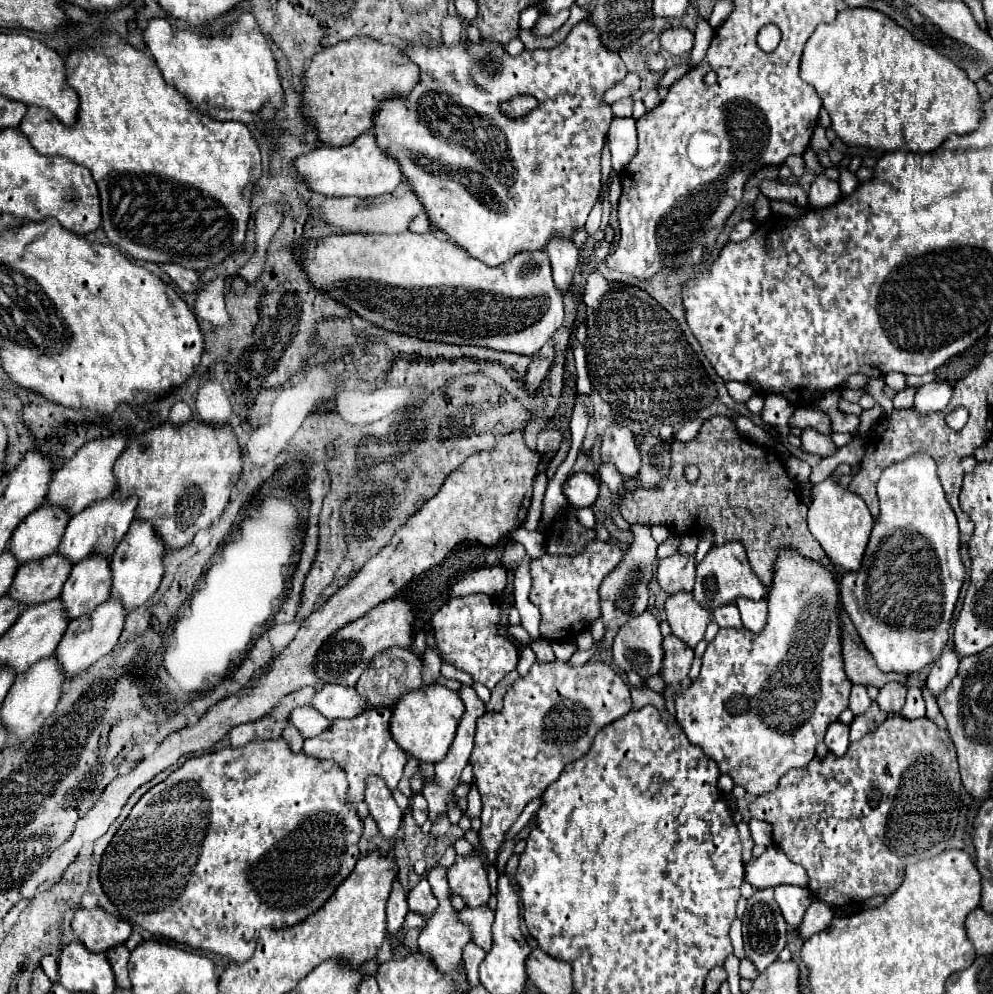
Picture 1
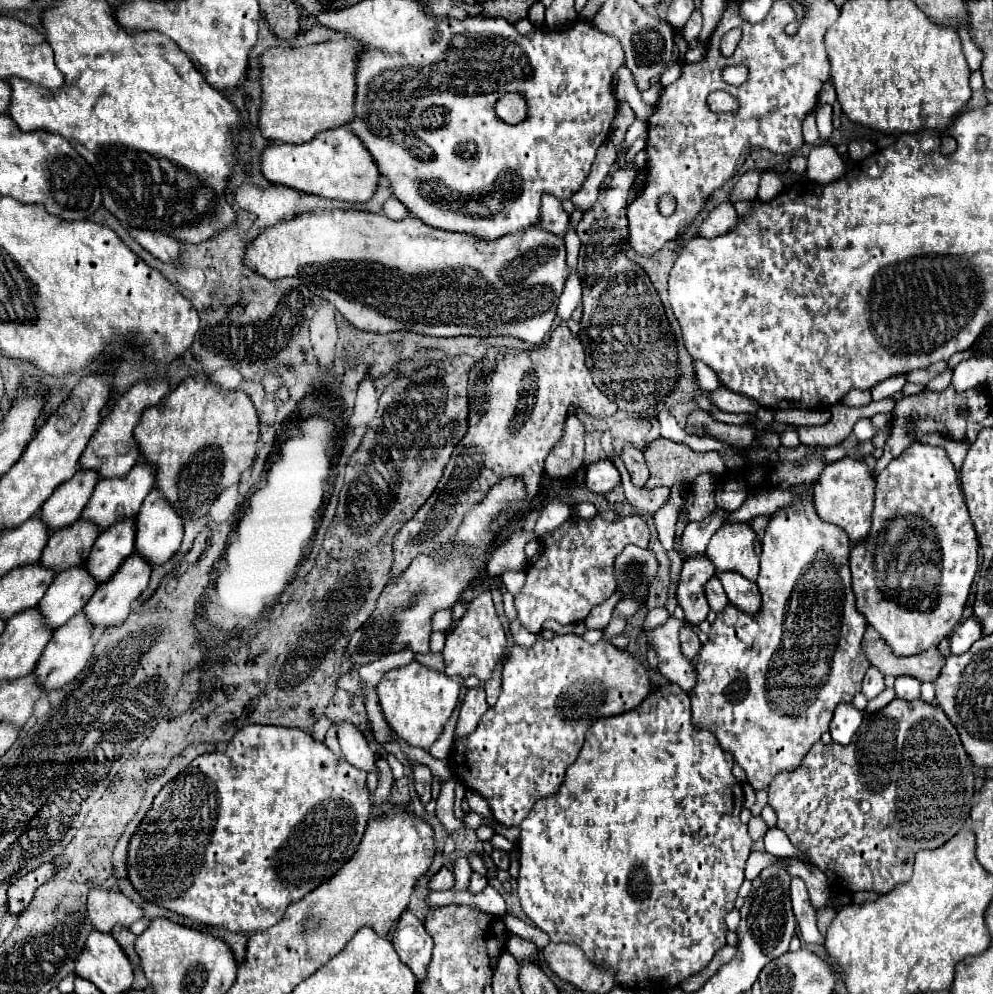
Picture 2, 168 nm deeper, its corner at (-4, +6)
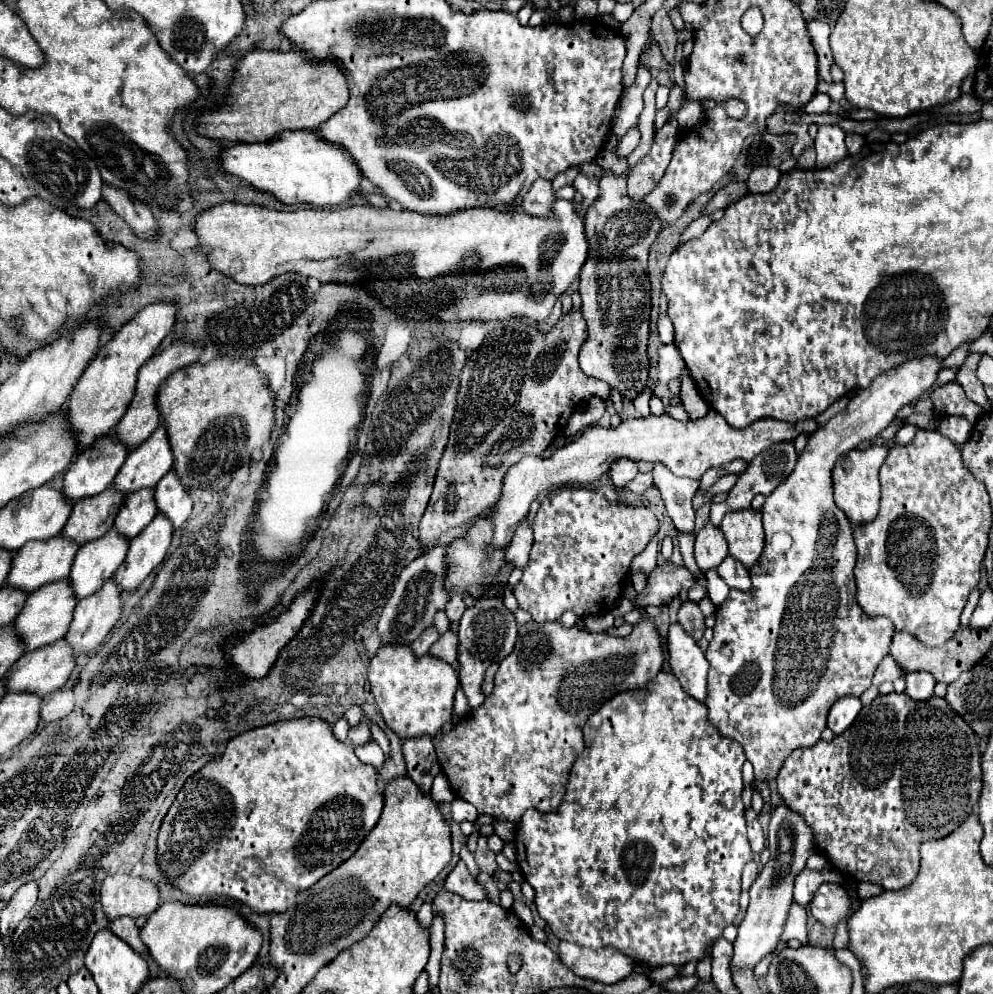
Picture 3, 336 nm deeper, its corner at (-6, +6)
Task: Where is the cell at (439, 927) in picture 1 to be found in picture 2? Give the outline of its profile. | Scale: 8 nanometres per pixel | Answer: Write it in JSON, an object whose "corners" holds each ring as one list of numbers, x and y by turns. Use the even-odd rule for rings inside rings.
{"corners":[[457,857,455,863,453,863,453,877,455,877,453,891,465,891,469,887,471,875,473,875,473,871,471,871,467,859,465,857]]}

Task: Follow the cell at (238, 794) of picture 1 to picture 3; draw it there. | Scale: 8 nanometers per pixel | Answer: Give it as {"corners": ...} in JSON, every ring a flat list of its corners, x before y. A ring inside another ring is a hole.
{"corners":[[301,717,301,719,289,719,289,721,277,721,265,727,251,729,247,733,241,733,233,737,227,743,227,749,221,759,207,763,203,769,199,769,193,777,187,779,187,783,177,793,177,799,163,819,157,849,159,849,159,867,167,873,173,885,177,885,183,893,201,897,201,895,225,895,235,901,241,901,249,905,251,909,259,913,273,913,273,911,285,911,291,905,295,905,295,897,299,891,309,889,313,883,317,883,321,877,331,873,337,865,341,865,345,859,349,859,361,845,363,837,377,825,383,811,383,791,379,773,373,765,361,763,351,747,335,739,333,727,319,719,319,717]]}

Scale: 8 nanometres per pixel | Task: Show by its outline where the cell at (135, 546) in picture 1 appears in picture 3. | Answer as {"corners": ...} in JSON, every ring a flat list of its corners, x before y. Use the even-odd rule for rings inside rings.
{"corners":[[171,467,163,479,155,485,155,501,157,501,157,509,161,515,167,515,173,521,173,527,181,527,187,517,191,515,193,509,193,501,185,489,185,485,181,483,181,479,177,477,175,467]]}

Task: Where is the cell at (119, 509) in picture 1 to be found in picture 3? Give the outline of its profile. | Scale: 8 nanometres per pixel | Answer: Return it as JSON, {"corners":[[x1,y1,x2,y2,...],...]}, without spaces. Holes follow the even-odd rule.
{"corners":[[161,421,161,425,151,433,151,437,145,439,143,445,135,449,135,453,129,453,127,461,123,463,123,467,119,469,119,473,113,481,113,487,121,493,133,493,133,491,139,491,143,487,155,487,155,483,159,483,159,479,167,473,167,469,171,465,173,465,173,451,171,451,169,437,167,437,167,431,165,431,163,421]]}

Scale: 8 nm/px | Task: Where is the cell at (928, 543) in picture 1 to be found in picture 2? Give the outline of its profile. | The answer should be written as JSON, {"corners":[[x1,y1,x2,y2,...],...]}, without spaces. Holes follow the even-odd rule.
{"corners":[[911,443,897,459,893,459,879,475,877,475,877,487,875,487,875,509,873,509,873,527,865,539,865,543,857,545,851,549,849,555,849,567,851,567,851,575,853,575,853,595,857,599,857,611,867,619,867,623,881,635,881,639,885,643,889,643,891,651,899,657,903,655,917,655,927,651,929,647,937,647,947,635,953,633,953,629,957,627,961,615,963,615,963,607,973,583,973,577,977,573,977,535,973,529,973,523,969,519,969,511,963,499,963,491,957,479,957,471,953,467,953,463,947,459,947,453,943,447,931,447,925,443]]}

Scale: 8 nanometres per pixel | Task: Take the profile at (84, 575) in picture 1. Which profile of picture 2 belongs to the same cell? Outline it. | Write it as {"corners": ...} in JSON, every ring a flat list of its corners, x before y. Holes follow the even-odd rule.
{"corners":[[133,519,129,523,117,523,113,531,101,531,85,561,85,569,97,585,103,585,123,565,129,553,133,553]]}

